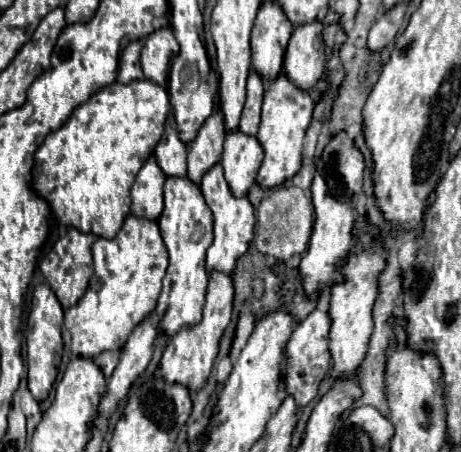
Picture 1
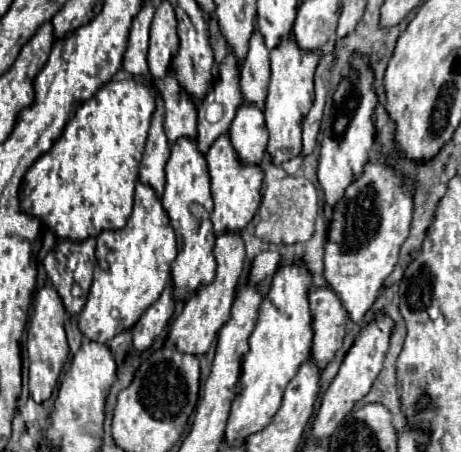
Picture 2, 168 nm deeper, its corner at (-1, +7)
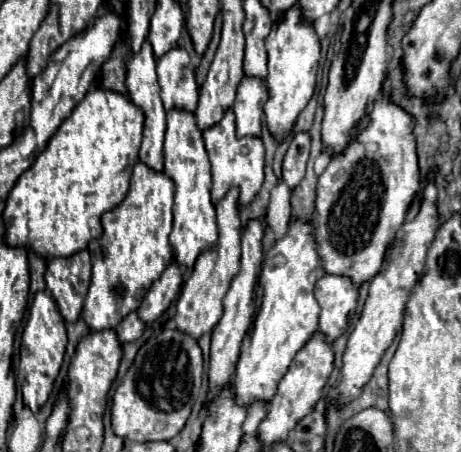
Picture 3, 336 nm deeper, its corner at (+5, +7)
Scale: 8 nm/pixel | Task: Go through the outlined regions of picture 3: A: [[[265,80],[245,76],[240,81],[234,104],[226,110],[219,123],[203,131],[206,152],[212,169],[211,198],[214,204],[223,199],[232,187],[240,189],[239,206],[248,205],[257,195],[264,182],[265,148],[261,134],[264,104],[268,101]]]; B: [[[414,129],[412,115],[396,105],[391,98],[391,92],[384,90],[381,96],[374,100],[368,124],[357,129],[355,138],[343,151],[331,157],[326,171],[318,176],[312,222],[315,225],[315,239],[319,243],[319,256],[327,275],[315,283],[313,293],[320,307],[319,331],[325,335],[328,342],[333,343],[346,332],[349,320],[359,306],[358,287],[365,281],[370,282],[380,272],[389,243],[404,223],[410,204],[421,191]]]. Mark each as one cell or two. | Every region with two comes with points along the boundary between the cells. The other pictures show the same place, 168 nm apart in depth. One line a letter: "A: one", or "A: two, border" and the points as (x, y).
A: two, border (232, 108), (235, 133), (240, 137), (258, 136)
B: two, border (327, 274), (344, 275), (358, 286)

